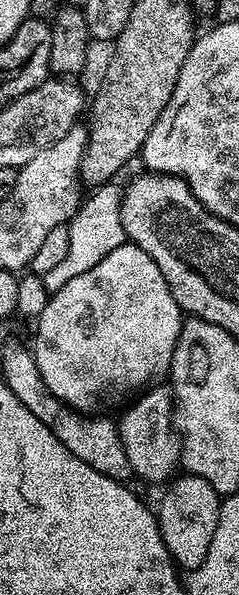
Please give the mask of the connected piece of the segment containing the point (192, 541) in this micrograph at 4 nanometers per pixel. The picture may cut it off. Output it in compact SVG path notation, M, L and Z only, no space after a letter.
M189 475L175 476L166 487L162 502L156 505L158 526L174 564L179 570L189 571L204 563L204 555L208 555L212 547L212 535L216 535L218 522L220 494L204 479Z

